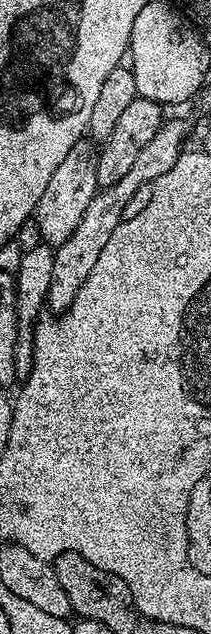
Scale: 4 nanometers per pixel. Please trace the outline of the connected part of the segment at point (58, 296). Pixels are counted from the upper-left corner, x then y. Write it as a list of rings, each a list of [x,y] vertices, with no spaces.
[[[167,120],[155,138],[140,151],[136,163],[129,168],[128,175],[106,188],[99,188],[98,194],[92,199],[92,203],[88,203],[84,211],[84,219],[80,219],[80,227],[76,227],[71,237],[64,239],[64,243],[60,243],[54,249],[52,283],[48,287],[46,296],[49,312],[50,309],[54,312],[51,314],[61,315],[70,308],[72,299],[76,299],[80,287],[84,287],[88,275],[92,275],[92,267],[96,267],[96,259],[100,259],[100,251],[104,251],[104,243],[112,239],[112,231],[116,231],[116,227],[121,223],[128,199],[132,199],[133,193],[139,187],[153,183],[158,176],[164,175],[176,163],[184,152],[182,136],[185,133],[186,129],[180,122]]]

